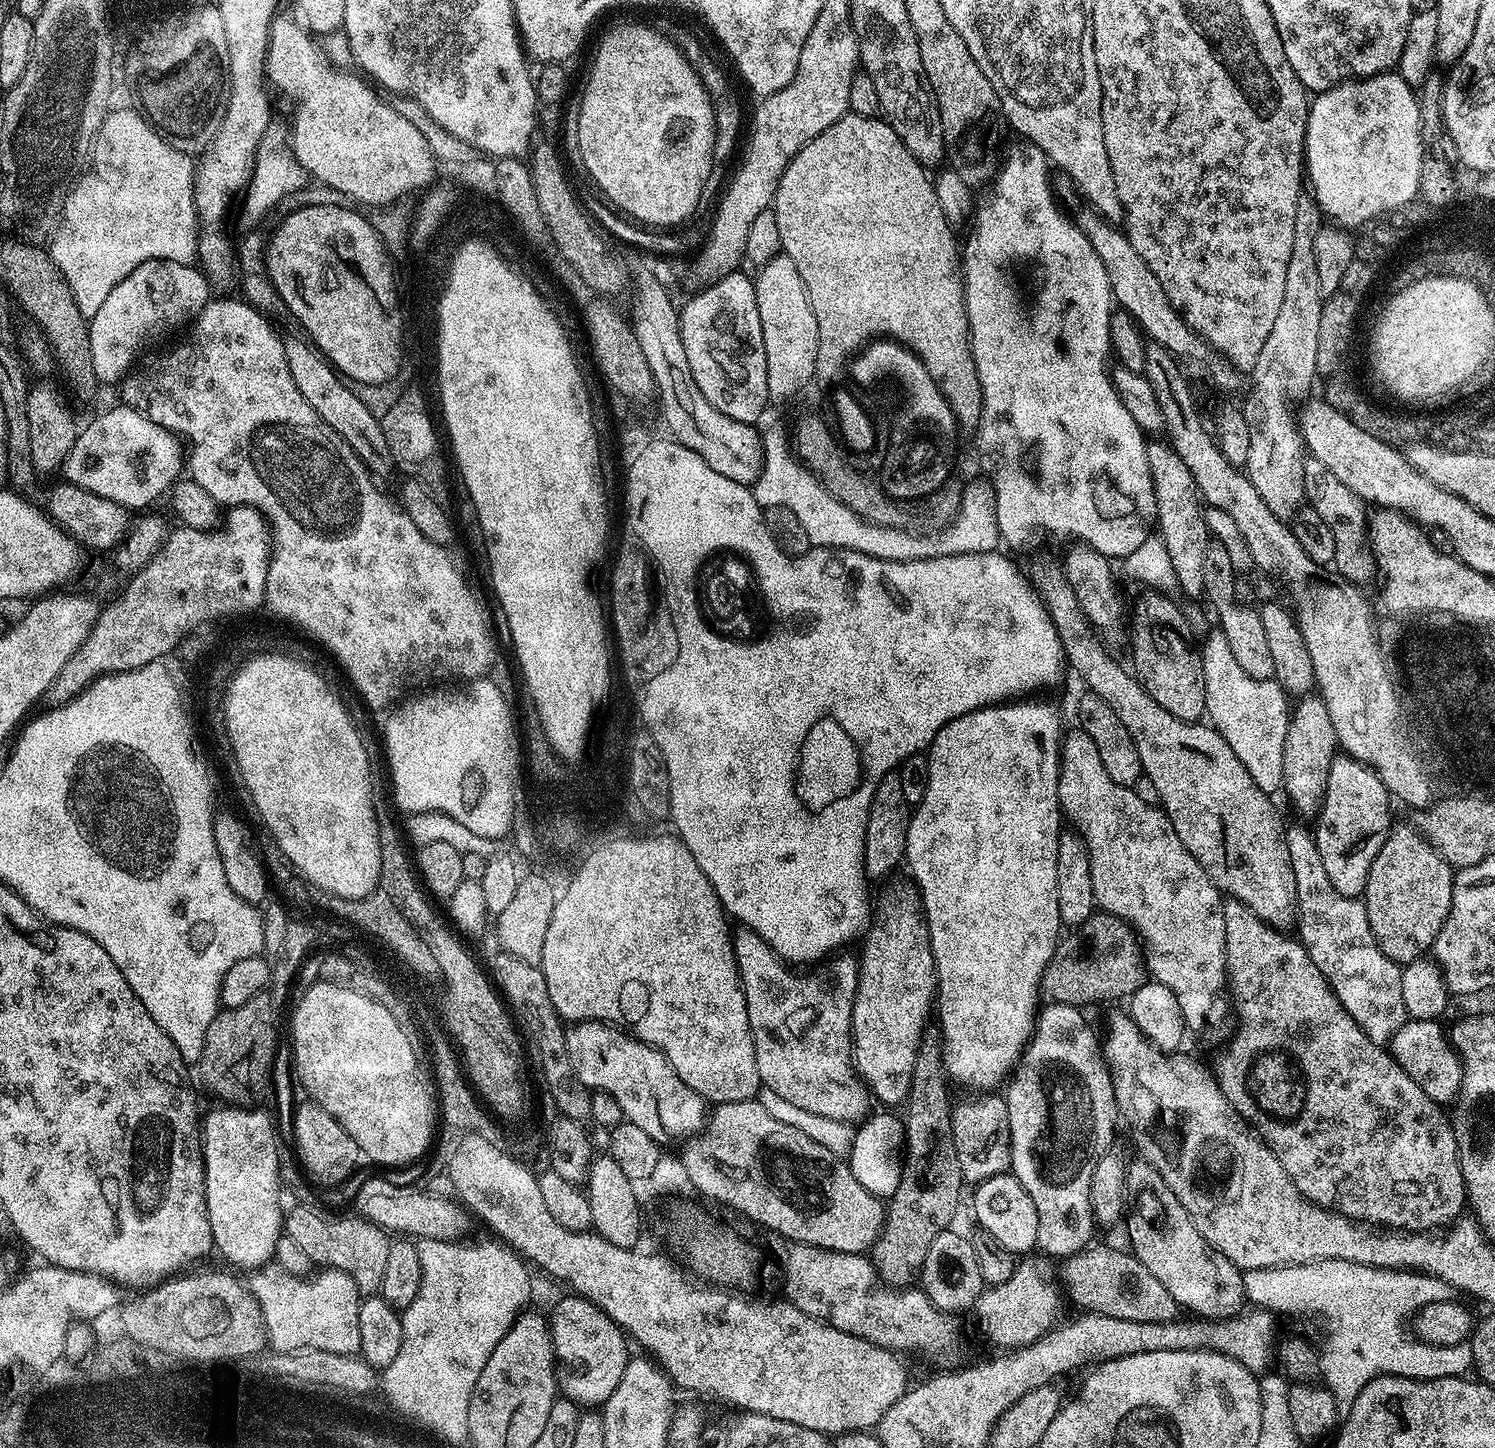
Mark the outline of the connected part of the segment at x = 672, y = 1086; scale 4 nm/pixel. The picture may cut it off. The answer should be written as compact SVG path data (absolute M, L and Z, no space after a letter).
M582 1020L567 1029L569 1056L574 1070L588 1089L605 1092L624 1111L623 1119L642 1126L650 1138L663 1141L664 1136L689 1137L705 1127L706 1101L699 1096L668 1064L656 1048L642 1043L619 1026L603 1020Z

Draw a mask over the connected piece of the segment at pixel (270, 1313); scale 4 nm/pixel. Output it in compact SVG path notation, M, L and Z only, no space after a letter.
M265 1266L251 1273L250 1291L259 1302L264 1315L264 1325L268 1331L268 1344L272 1348L281 1348L282 1350L290 1350L295 1345L313 1345L315 1348L328 1350L330 1354L356 1356L360 1350L357 1345L360 1335L358 1327L356 1327L356 1317L359 1314L356 1309L360 1307L362 1293L358 1290L358 1286L354 1286L354 1280L346 1274L331 1270L324 1270L319 1274L305 1278L286 1274L286 1270L282 1270L278 1266Z

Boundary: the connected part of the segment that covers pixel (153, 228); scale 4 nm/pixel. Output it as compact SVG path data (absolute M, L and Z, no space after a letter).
M135 107L132 108L120 108L117 112L115 109L109 111L108 115L104 117L100 132L96 135L96 143L90 153L90 168L92 164L92 172L85 171L77 179L76 183L72 185L68 196L64 200L64 214L61 216L60 223L50 240L52 260L57 264L58 270L62 272L66 281L70 284L78 309L87 318L98 314L98 309L102 306L102 302L106 302L106 294L110 294L110 290L114 290L114 286L118 286L118 282L122 282L122 278L126 278L134 269L142 266L142 262L147 260L169 260L170 262L195 265L198 260L196 254L198 225L196 222L196 207L194 206L194 192L192 190L193 157L182 150L174 150L174 146L170 146L170 142L162 139L152 129L152 125L144 119L143 115Z

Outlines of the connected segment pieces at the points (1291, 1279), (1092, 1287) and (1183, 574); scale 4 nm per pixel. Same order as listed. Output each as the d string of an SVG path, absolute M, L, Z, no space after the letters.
M1312 1260L1309 1264L1283 1264L1277 1268L1259 1268L1244 1272L1244 1294L1249 1305L1257 1300L1316 1300L1316 1308L1326 1308L1326 1320L1336 1320L1336 1392L1332 1395L1337 1409L1354 1406L1358 1394L1376 1376L1405 1376L1411 1380L1467 1377L1473 1371L1472 1346L1467 1339L1456 1345L1432 1345L1404 1333L1404 1312L1417 1313L1436 1300L1447 1300L1454 1289L1437 1276L1415 1270L1371 1268L1345 1260Z
M1092 1244L1067 1257L1063 1264L1062 1282L1081 1311L1142 1322L1172 1321L1179 1315L1179 1304L1167 1293L1166 1286L1127 1249Z
M1167 442L1149 443L1146 447L1146 462L1150 466L1150 478L1154 482L1158 535L1166 542L1170 566L1174 566L1179 591L1203 593L1202 561L1206 558L1210 533L1194 478L1190 470L1186 470L1186 462L1174 454L1172 445Z

